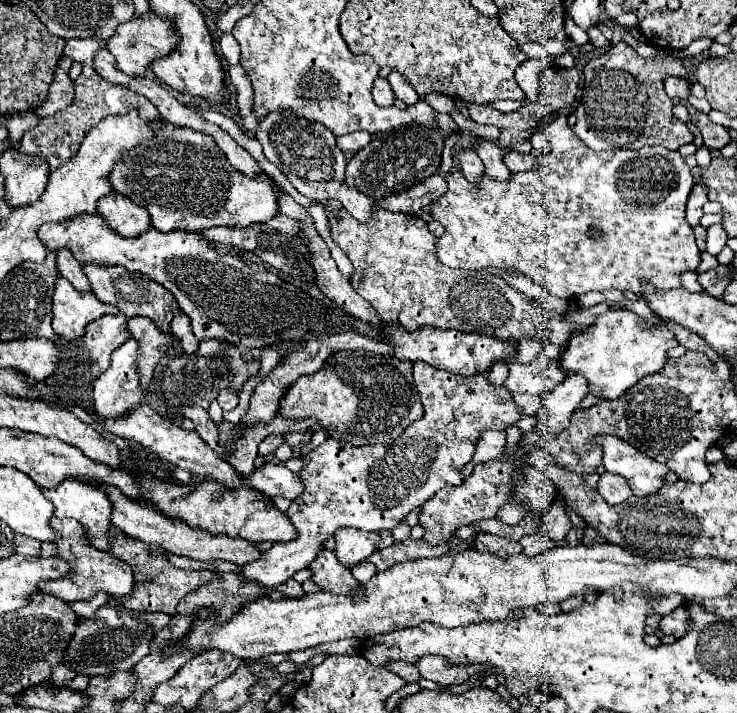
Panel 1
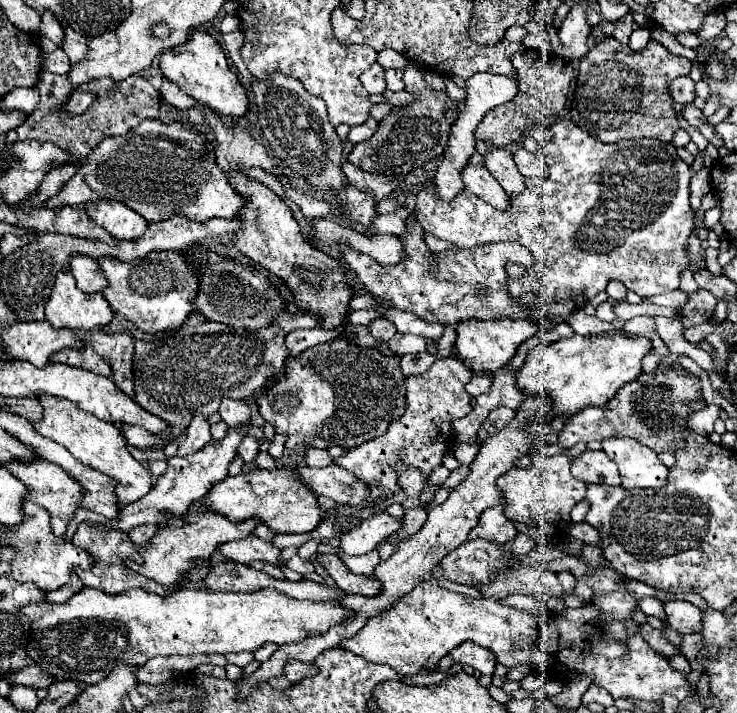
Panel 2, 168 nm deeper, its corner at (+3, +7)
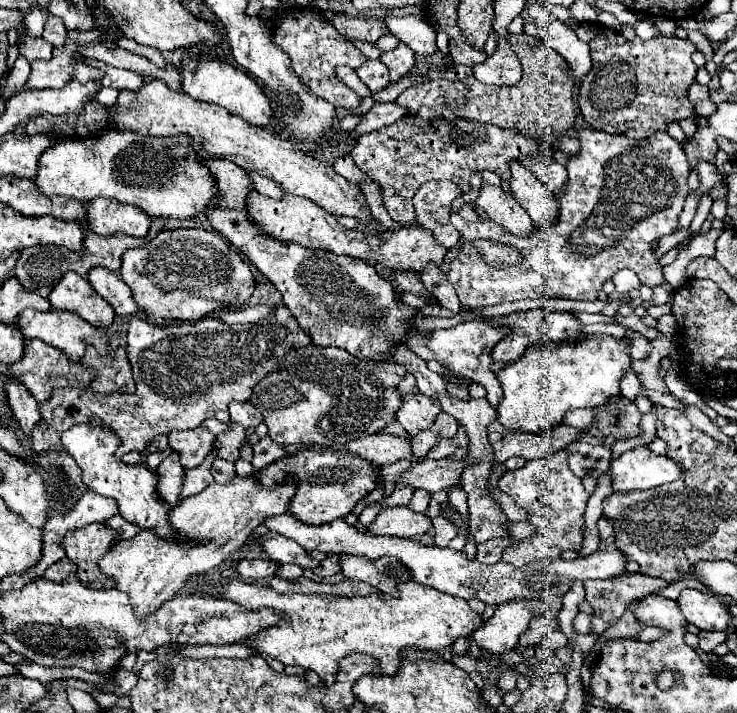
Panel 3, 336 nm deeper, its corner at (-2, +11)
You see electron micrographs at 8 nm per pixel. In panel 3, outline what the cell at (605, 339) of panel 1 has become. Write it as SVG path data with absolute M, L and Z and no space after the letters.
M607 334L583 336L575 344L545 344L527 348L513 364L497 372L503 388L503 400L497 406L497 420L509 430L551 432L563 422L565 412L575 408L593 408L619 396L619 384L631 366L631 346Z

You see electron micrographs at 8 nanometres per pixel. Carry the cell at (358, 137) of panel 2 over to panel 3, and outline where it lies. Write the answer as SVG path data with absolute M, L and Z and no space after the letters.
M389 102L389 104L375 104L363 116L363 120L357 124L357 128L353 130L353 136L359 138L359 136L363 136L367 132L375 132L379 128L385 128L385 126L397 122L403 114L405 114L405 108L401 108L401 106L393 104L393 102Z

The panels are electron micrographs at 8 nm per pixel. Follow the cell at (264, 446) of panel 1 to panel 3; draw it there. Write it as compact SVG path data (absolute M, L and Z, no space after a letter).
M229 424L229 432L217 436L217 444L219 444L219 456L231 462L237 462L241 458L241 446L245 442L245 428L241 424Z

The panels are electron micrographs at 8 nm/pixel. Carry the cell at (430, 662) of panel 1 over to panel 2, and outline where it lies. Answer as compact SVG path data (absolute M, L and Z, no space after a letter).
M462 642L458 648L454 648L454 652L450 652L452 658L460 664L468 664L474 670L482 672L482 674L492 674L494 666L496 666L496 654L488 648L478 646L476 642Z

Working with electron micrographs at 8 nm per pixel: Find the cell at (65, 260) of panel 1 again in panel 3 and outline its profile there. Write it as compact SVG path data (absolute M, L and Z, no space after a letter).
M95 266L87 274L87 280L91 282L93 290L115 308L117 314L135 314L139 310L131 296L131 290L117 272L111 272L103 266Z

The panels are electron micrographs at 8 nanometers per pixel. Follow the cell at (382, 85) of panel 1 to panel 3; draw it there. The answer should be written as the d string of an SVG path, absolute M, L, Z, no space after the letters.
M367 60L359 70L355 70L357 76L369 86L371 92L379 92L385 90L385 86L389 84L389 72L387 66L381 60Z

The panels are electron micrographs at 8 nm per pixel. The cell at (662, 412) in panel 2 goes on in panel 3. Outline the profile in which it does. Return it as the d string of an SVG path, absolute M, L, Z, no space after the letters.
M617 396L595 412L593 428L603 436L613 436L615 440L629 440L643 434L641 430L641 412L635 402L625 396Z

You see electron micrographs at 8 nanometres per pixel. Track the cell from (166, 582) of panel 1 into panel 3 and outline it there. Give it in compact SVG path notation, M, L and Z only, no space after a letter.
M87 524L65 534L63 548L67 558L77 564L77 578L89 588L109 588L111 580L99 572L99 558L119 540L119 532L107 524Z

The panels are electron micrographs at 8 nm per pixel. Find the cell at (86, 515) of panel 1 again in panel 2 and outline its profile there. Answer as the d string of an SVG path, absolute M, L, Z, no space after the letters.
M16 458L2 466L6 466L26 486L26 500L32 500L50 512L52 532L54 532L54 536L62 536L66 532L66 524L70 522L70 516L74 516L74 512L78 508L78 498L82 498L82 488L74 482L74 478L66 476L66 472L60 472L60 468L56 464L50 464L42 458L36 458L30 462Z

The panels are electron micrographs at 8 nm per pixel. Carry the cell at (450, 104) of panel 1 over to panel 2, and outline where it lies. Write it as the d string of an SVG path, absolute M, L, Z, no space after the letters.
M404 90L402 92L384 92L384 100L386 100L386 104L392 104L392 106L402 106L402 104L406 104L406 100L410 100L410 94L404 94Z

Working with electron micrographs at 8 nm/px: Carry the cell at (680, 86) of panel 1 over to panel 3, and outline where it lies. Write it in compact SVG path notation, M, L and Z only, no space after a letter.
M693 82L691 84L691 90L689 90L689 100L691 104L695 106L697 110L697 116L711 116L715 112L715 104L711 104L709 100L709 88L707 86L701 86L699 82Z

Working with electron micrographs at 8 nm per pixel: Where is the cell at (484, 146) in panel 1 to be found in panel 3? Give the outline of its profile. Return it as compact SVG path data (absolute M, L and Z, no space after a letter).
M519 162L509 164L511 166L511 194L527 210L531 220L537 226L551 228L557 222L557 210L559 204L555 196Z

